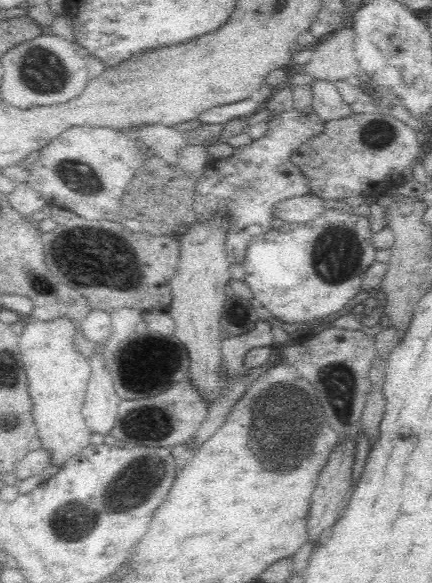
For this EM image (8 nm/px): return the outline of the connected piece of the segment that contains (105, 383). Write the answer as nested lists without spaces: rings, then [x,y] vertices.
[[[92,354],[90,366],[92,366],[92,376],[82,414],[94,432],[106,436],[116,422],[116,406],[120,404],[120,398],[114,392],[114,384],[108,376],[102,354]]]

